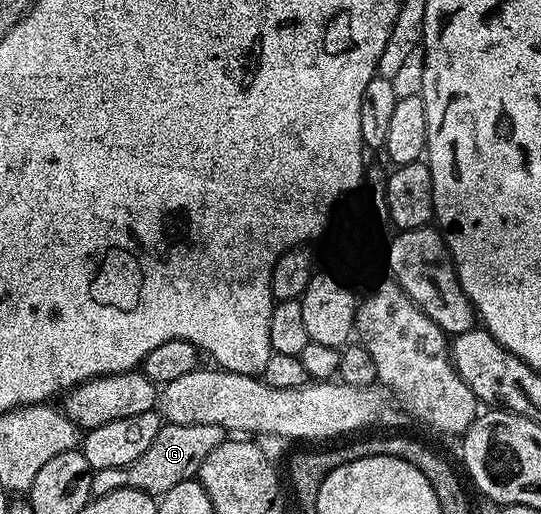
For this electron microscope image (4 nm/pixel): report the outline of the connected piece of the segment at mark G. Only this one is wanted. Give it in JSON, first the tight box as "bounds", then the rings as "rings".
{"bounds":[92,425,226,497],"rings":[[[164,425],[161,426],[158,437],[154,437],[154,441],[150,445],[150,449],[146,449],[146,453],[142,453],[142,457],[138,457],[138,461],[134,461],[129,467],[119,467],[118,469],[102,469],[101,471],[92,472],[92,495],[105,495],[107,491],[117,491],[123,487],[130,489],[138,489],[146,492],[147,495],[159,497],[166,493],[166,489],[174,489],[174,485],[178,485],[178,481],[186,481],[187,479],[197,478],[200,474],[200,466],[202,461],[206,461],[209,453],[218,449],[218,445],[224,442],[226,432],[224,428],[218,425]]]}

